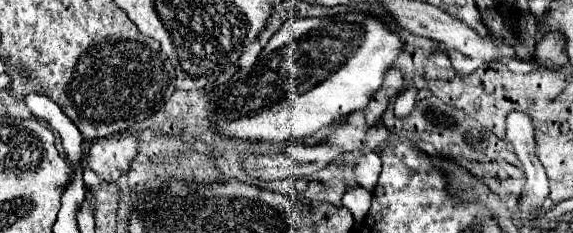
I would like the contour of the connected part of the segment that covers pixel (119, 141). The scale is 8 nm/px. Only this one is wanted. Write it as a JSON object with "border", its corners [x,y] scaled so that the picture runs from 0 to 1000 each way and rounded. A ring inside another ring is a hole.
{"border":[[[211,567],[190,592],[173,592],[152,652],[141,661],[138,721],[145,730],[155,712],[183,781],[204,781],[215,747],[222,747],[232,678],[239,670],[239,627],[239,567]]]}

